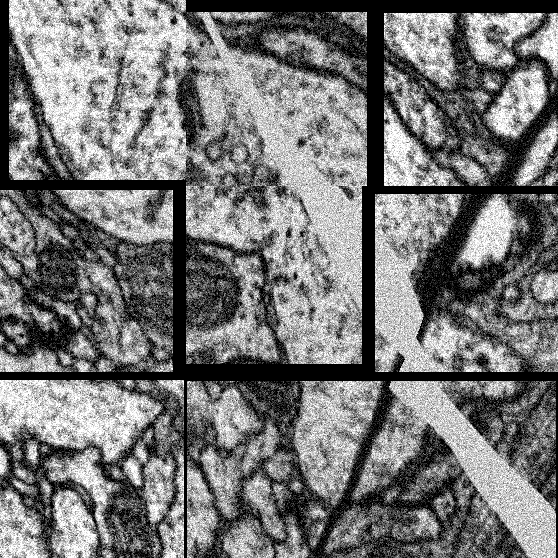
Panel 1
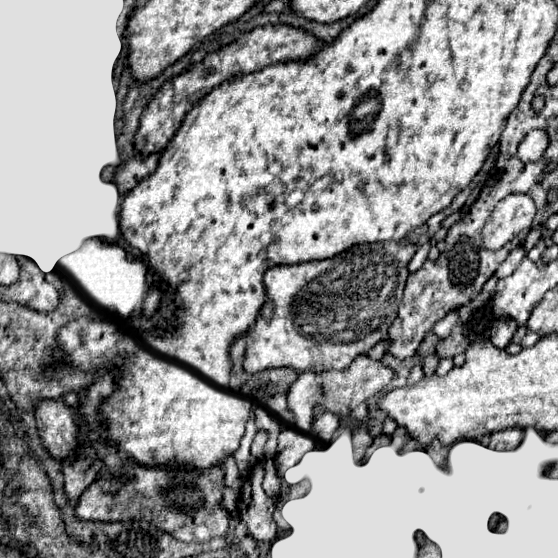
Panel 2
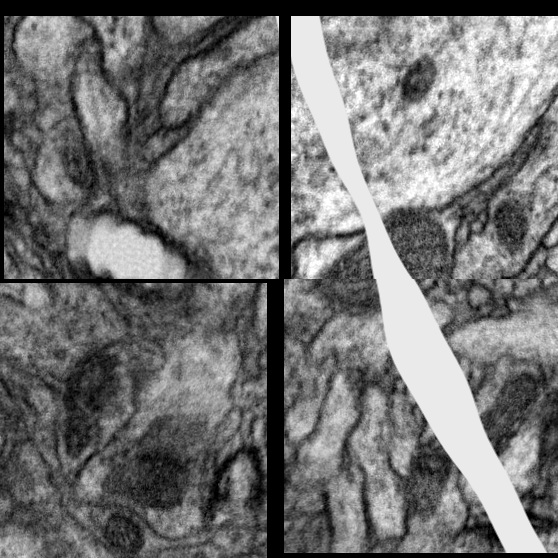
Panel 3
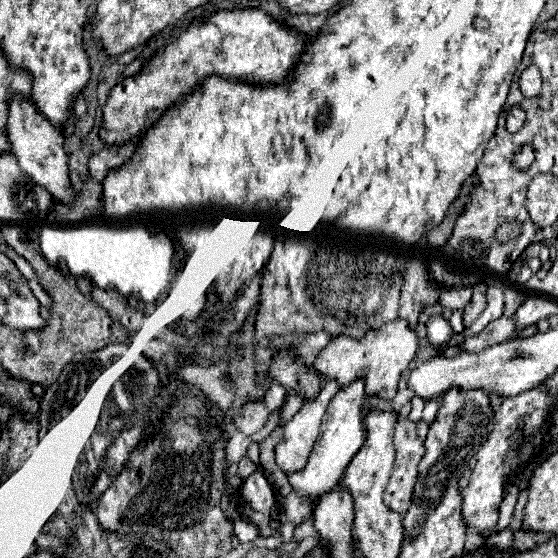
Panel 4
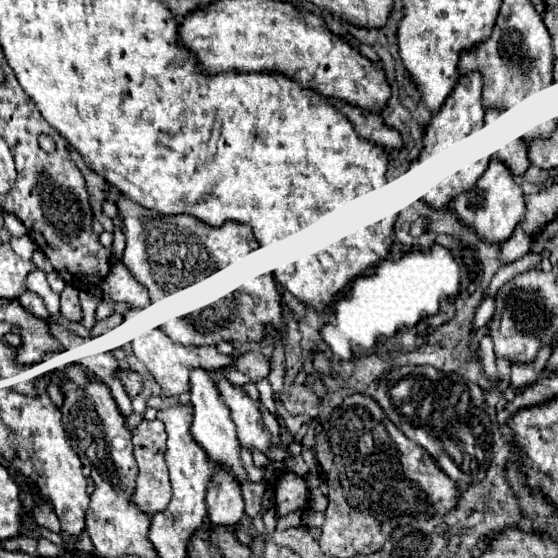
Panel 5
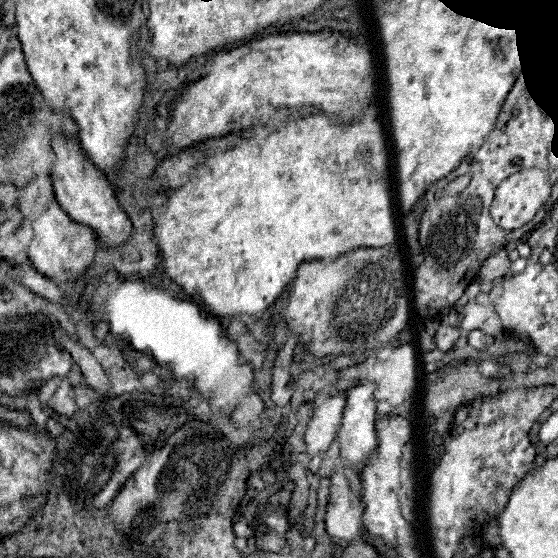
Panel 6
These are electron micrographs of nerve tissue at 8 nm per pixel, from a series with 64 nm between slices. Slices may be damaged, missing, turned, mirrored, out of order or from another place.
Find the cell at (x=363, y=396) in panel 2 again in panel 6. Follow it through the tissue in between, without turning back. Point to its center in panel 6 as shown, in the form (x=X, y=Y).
(x=399, y=371)

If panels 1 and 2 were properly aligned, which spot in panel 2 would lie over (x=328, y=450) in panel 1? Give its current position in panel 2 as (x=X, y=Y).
(x=220, y=414)

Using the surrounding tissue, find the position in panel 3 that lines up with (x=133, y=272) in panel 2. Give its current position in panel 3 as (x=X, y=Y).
(x=152, y=247)

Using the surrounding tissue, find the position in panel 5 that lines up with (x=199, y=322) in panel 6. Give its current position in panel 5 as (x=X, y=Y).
(x=353, y=298)

